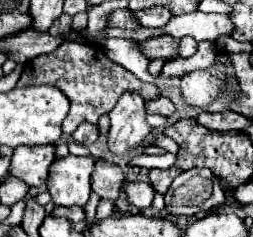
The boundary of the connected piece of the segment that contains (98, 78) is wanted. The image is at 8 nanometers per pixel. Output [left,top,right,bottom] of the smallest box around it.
[17,42,159,134]

